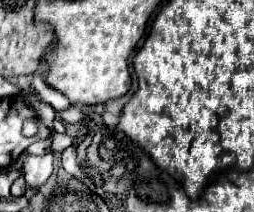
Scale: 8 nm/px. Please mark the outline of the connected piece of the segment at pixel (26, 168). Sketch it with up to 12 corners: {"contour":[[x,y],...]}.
{"contour":[[23,153],[29,187],[41,187],[53,171],[53,155]]}

